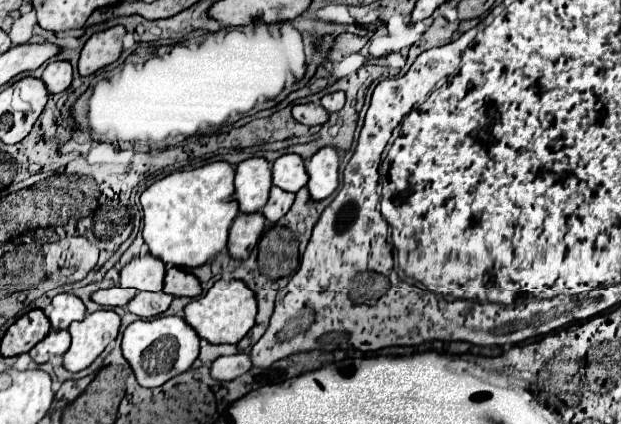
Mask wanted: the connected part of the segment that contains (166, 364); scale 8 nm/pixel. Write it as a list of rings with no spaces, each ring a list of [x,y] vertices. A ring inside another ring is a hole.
[[[155,317],[149,321],[135,321],[123,331],[121,353],[127,359],[137,383],[141,387],[153,389],[161,387],[169,379],[185,373],[199,355],[199,337],[181,317]]]

